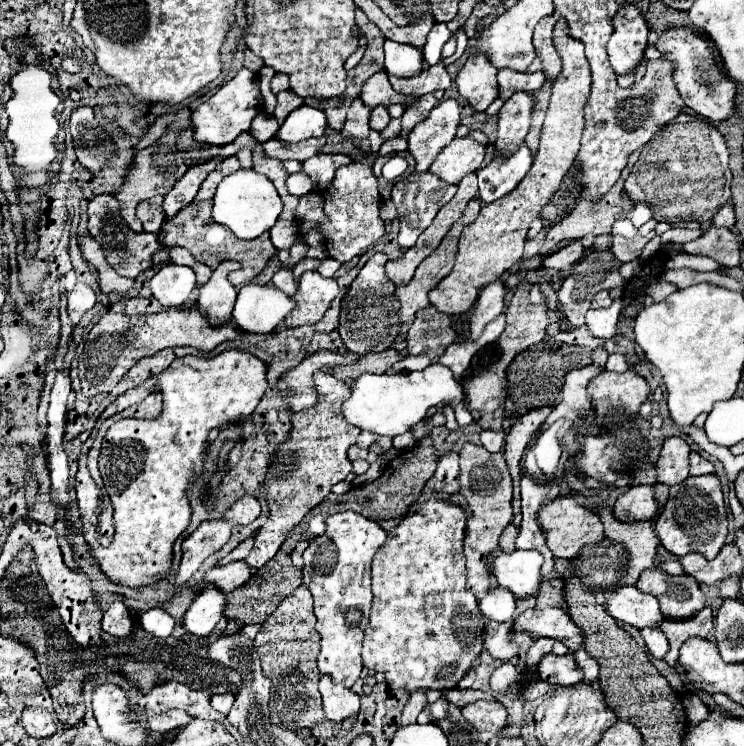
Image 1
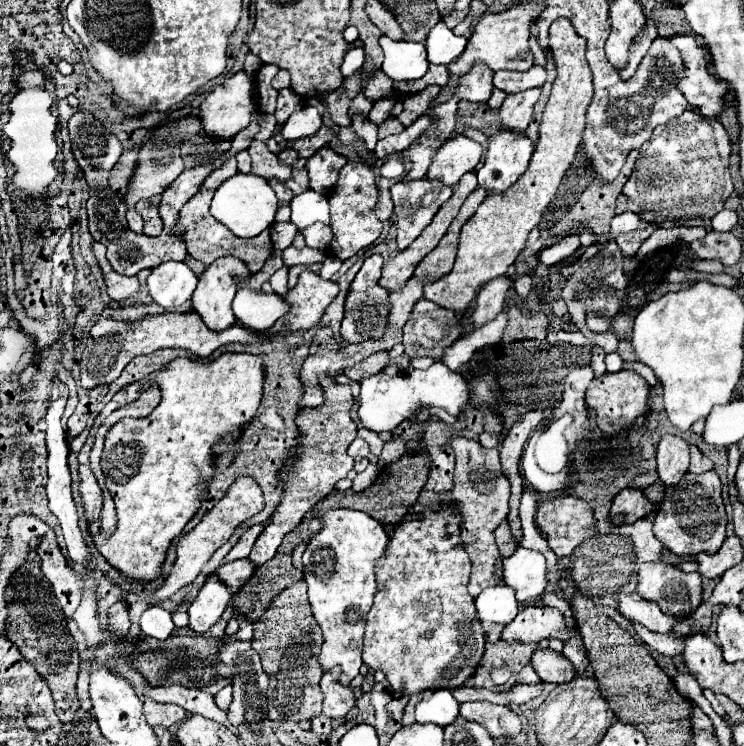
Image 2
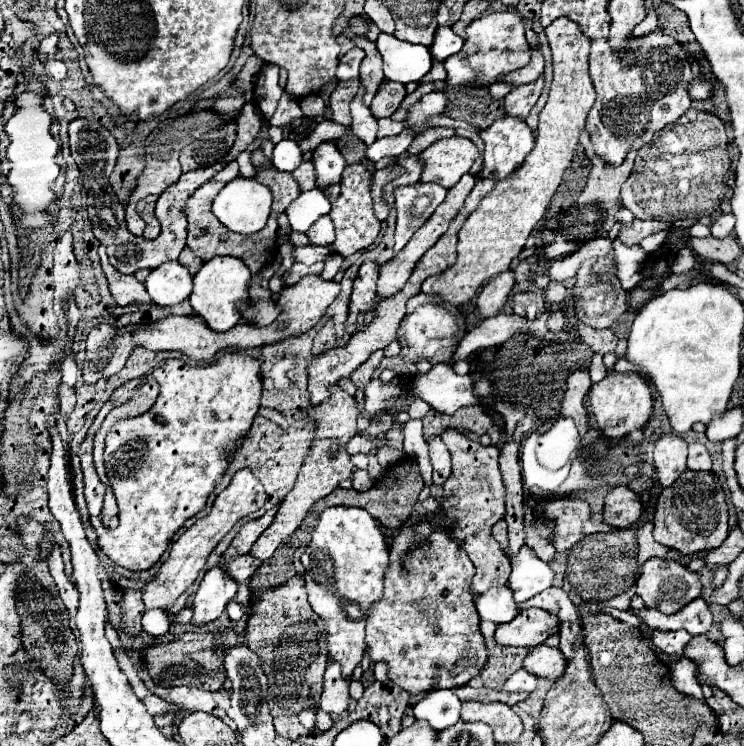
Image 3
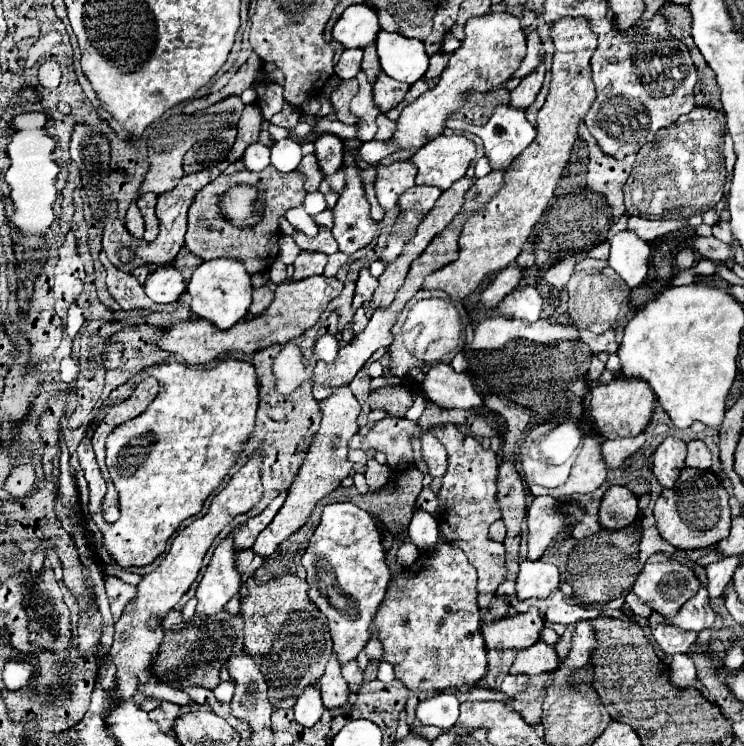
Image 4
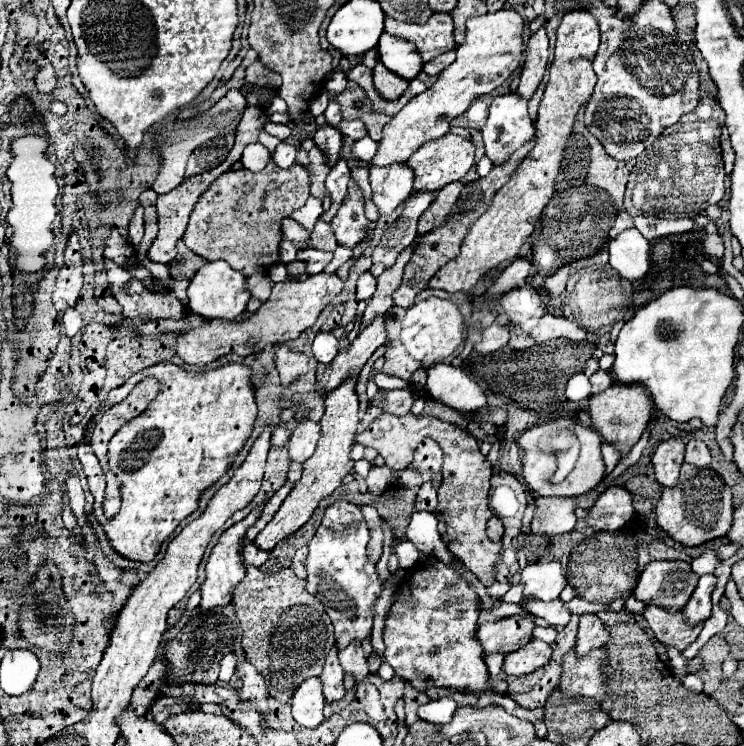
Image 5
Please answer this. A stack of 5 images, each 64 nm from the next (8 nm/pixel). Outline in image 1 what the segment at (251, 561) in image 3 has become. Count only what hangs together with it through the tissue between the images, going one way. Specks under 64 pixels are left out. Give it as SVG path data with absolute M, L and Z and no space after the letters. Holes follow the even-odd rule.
M230 562L230 564L216 566L210 572L206 572L204 580L200 582L200 586L196 590L202 590L204 586L214 584L214 586L222 588L222 592L232 592L232 590L240 588L242 584L246 584L250 576L252 576L252 570L246 562Z

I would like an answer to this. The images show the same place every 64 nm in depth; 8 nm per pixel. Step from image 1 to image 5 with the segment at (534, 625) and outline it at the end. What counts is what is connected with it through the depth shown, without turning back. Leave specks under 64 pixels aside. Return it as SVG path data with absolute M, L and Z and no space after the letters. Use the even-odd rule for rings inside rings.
M510 616L496 622L484 622L476 630L476 638L484 654L508 654L532 638L534 622L530 616Z

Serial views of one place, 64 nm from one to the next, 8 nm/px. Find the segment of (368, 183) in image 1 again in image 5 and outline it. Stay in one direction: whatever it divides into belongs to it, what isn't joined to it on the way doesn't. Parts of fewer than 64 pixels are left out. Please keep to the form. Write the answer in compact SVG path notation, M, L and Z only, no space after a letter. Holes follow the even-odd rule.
M354 182L348 184L348 196L344 198L338 214L332 220L332 228L336 234L338 244L344 244L352 248L360 240L366 238L370 220L364 216L364 202L362 202L362 192Z

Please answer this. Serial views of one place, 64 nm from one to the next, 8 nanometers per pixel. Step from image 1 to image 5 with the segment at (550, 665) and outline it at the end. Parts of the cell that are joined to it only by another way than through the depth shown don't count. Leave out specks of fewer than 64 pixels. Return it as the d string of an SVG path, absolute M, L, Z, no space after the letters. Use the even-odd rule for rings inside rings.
M530 638L528 644L518 648L516 652L510 652L504 656L502 670L508 676L524 676L534 672L536 668L542 668L550 660L550 646L538 638Z

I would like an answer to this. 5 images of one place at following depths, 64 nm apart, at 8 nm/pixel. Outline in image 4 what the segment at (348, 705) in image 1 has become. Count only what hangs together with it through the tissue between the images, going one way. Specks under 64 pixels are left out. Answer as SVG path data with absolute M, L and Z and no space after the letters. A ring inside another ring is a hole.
M334 652L320 678L320 694L322 694L322 702L326 708L344 706L348 700L348 684L340 674L340 662Z

